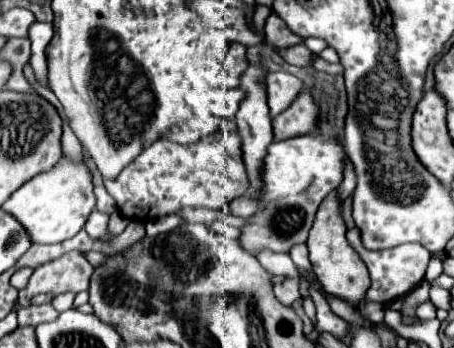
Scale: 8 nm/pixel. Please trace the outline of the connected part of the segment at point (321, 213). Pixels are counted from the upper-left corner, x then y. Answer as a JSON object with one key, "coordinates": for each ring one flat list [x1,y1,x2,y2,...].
{"coordinates":[[333,191,321,203,315,223,309,231,307,247,309,247,309,261,313,265,315,277,319,279,323,291,341,299,357,315,363,317,361,309,365,305,365,293,369,289,369,271,367,271,367,267,363,267,363,261,359,259,359,255,351,249,351,245,345,239,345,223,341,219,341,203,337,199,337,191]]}

